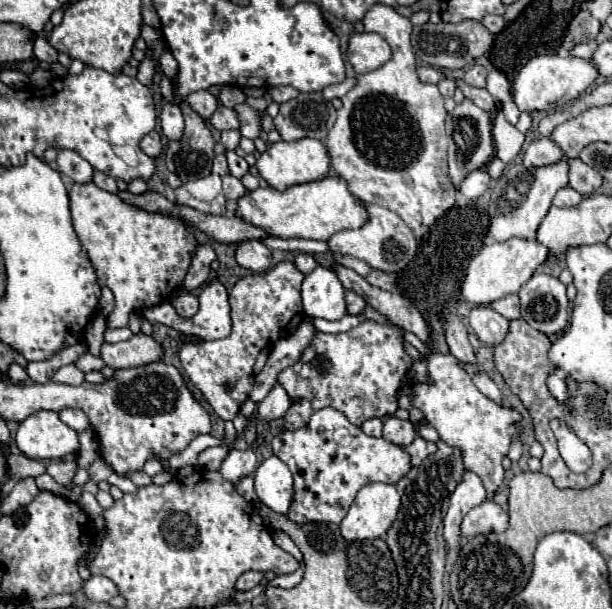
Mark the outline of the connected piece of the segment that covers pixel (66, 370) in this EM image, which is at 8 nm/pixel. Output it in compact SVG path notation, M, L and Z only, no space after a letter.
M65 365L53 375L53 381L65 385L81 385L85 379L83 379L83 371L79 371L75 365Z

